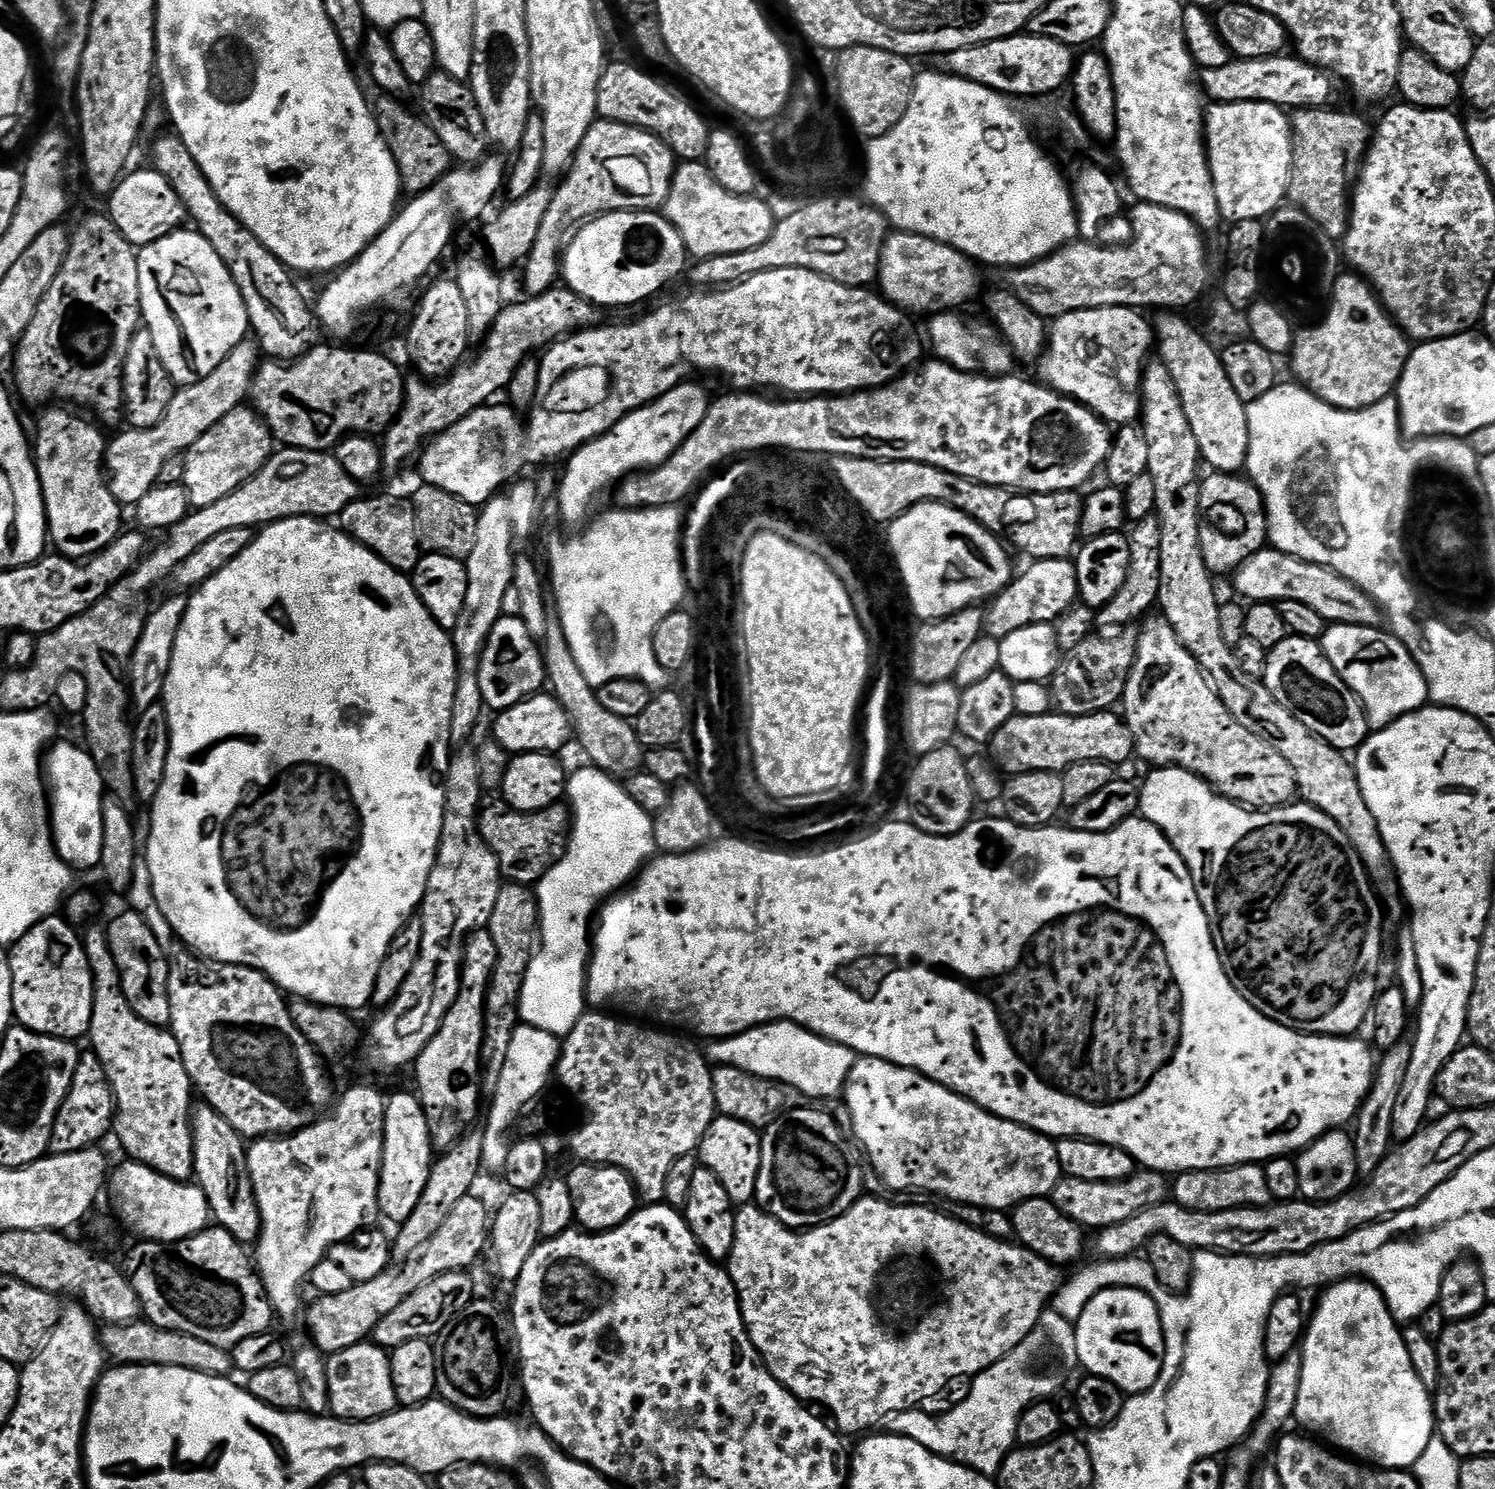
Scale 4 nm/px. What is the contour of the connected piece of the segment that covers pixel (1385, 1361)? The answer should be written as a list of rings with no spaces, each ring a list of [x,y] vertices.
[[[1353,1278],[1351,1280],[1339,1280],[1336,1284],[1328,1285],[1327,1288],[1323,1289],[1321,1296],[1324,1297],[1321,1298],[1316,1313],[1313,1316],[1311,1313],[1306,1324],[1306,1331],[1302,1337],[1302,1351],[1304,1353],[1302,1386],[1298,1390],[1295,1423],[1300,1423],[1302,1427],[1309,1428],[1312,1432],[1321,1432],[1322,1435],[1329,1436],[1333,1440],[1331,1443],[1337,1449],[1347,1453],[1349,1457],[1364,1458],[1360,1456],[1369,1456],[1372,1459],[1369,1461],[1389,1470],[1415,1469],[1418,1458],[1422,1458],[1422,1450],[1426,1450],[1426,1446],[1430,1446],[1434,1433],[1437,1431],[1434,1400],[1430,1395],[1429,1388],[1422,1386],[1422,1378],[1418,1378],[1418,1374],[1414,1374],[1414,1365],[1410,1362],[1410,1354],[1406,1354],[1404,1333],[1398,1327],[1398,1321],[1392,1316],[1392,1311],[1389,1310],[1387,1302],[1384,1301],[1384,1295],[1369,1281]]]

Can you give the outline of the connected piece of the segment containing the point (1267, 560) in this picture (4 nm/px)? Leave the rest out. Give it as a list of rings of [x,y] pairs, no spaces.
[[[1271,546],[1255,552],[1242,567],[1236,569],[1234,579],[1237,590],[1248,602],[1303,602],[1332,624],[1357,624],[1375,628],[1382,620],[1381,607],[1357,584],[1339,576],[1333,568],[1299,560],[1285,552],[1277,552]]]

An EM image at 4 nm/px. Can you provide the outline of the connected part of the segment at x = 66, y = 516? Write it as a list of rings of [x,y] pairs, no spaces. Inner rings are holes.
[[[51,408],[40,420],[36,440],[34,436],[36,473],[44,495],[50,544],[69,560],[86,560],[110,546],[122,531],[122,506],[114,498],[105,472],[106,436],[95,423],[92,425],[64,408]]]

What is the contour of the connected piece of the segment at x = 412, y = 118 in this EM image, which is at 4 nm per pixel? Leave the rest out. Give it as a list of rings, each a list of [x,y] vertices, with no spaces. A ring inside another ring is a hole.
[[[381,95],[380,101],[375,101],[374,115],[376,124],[380,127],[380,133],[384,141],[388,143],[388,149],[392,151],[394,162],[398,166],[398,174],[400,175],[400,187],[405,193],[419,194],[426,191],[427,188],[432,188],[443,176],[447,176],[450,169],[453,167],[454,159],[451,153],[448,152],[446,146],[439,140],[438,134],[431,128],[428,121],[423,115],[411,112],[405,101],[397,100],[395,96]]]

